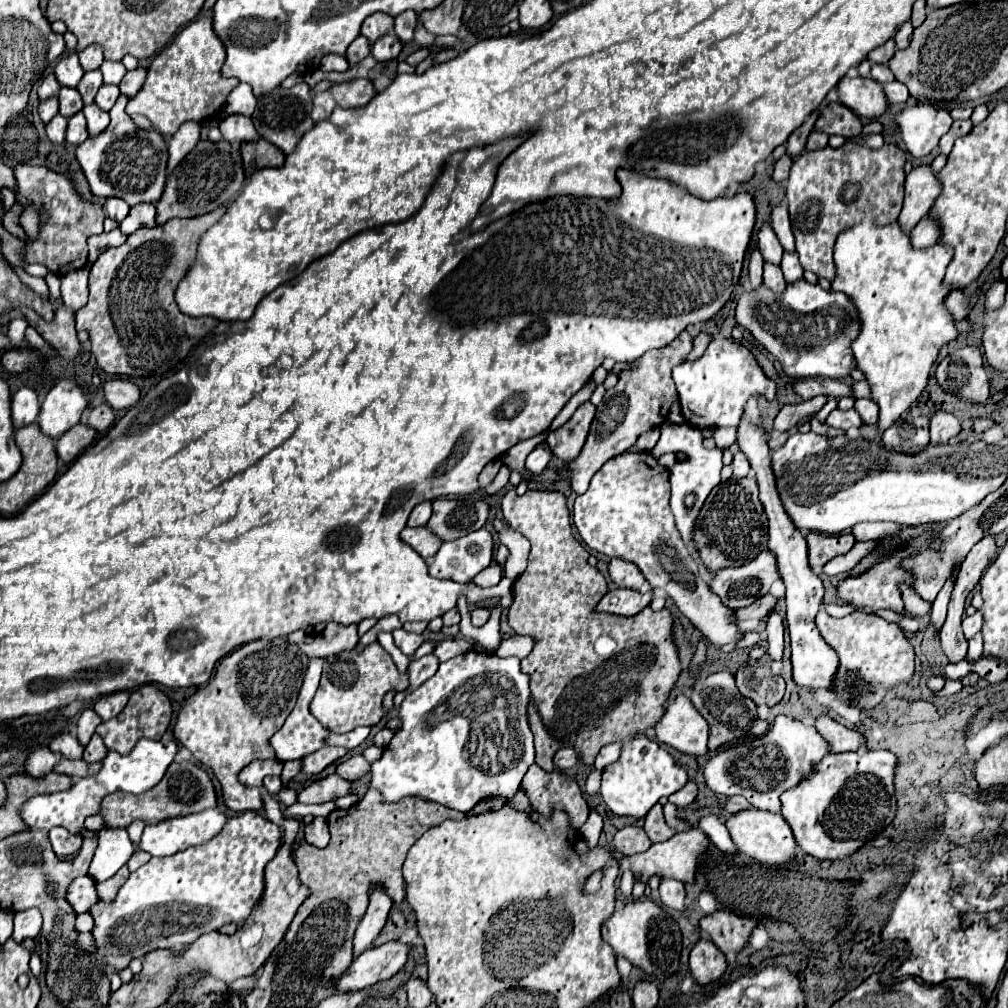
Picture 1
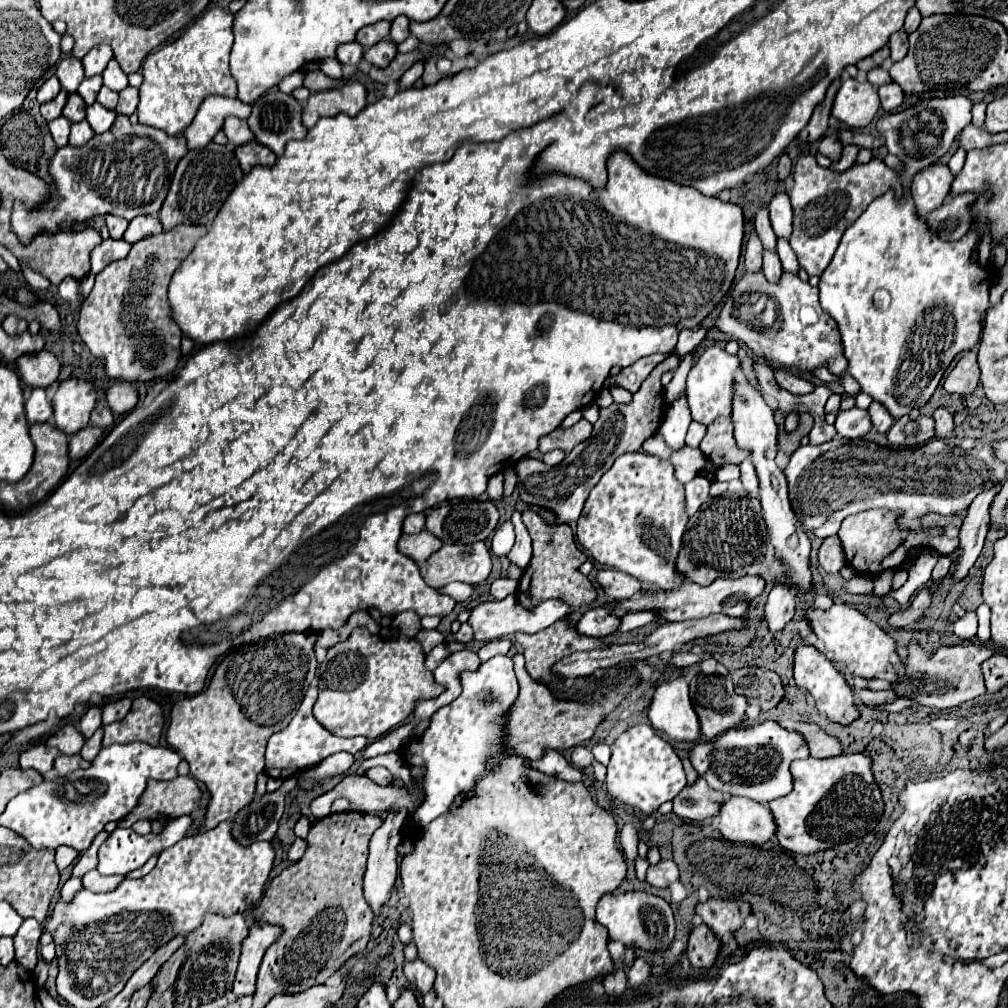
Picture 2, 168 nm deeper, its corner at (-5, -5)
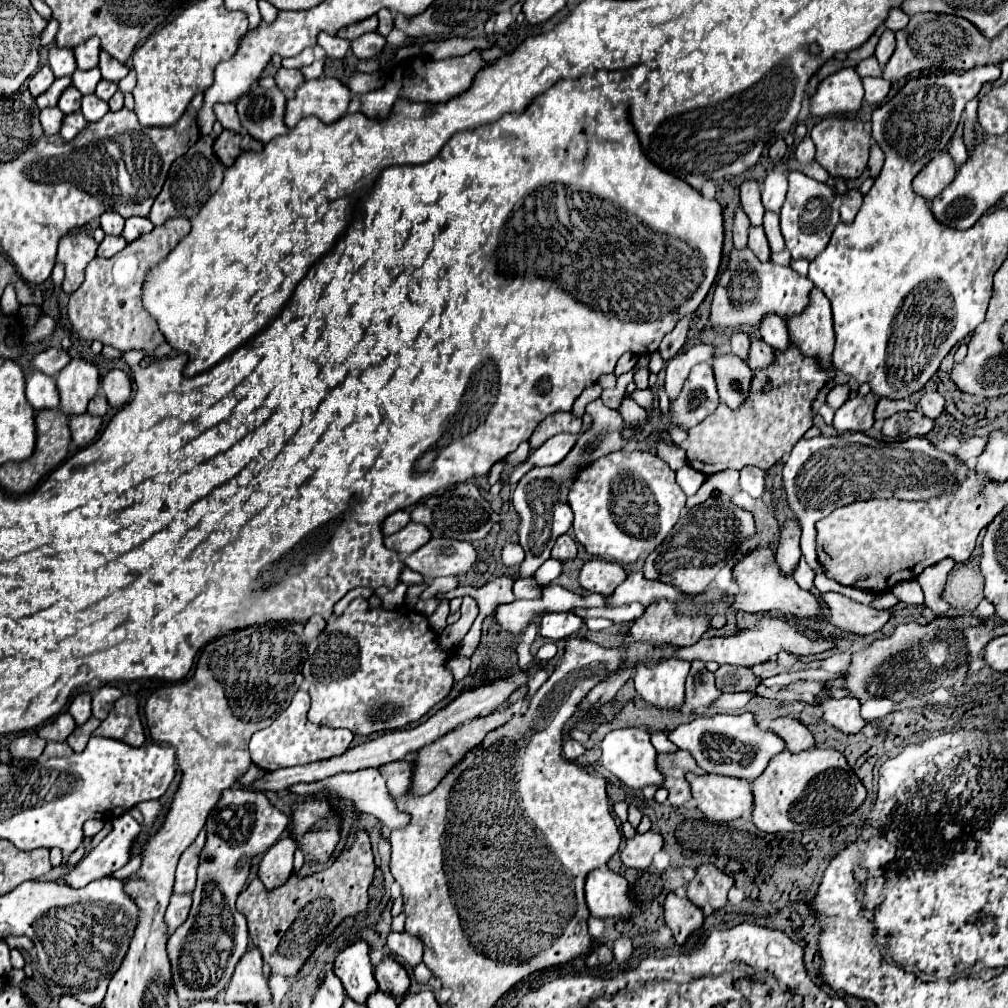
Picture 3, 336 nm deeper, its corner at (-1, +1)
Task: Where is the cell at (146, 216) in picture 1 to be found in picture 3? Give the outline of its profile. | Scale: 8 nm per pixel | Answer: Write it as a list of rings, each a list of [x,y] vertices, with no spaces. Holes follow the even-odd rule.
[[[130,217],[130,219],[126,221],[126,227],[124,227],[124,231],[122,231],[122,237],[124,237],[128,243],[132,243],[132,241],[136,241],[140,235],[150,233],[152,229],[154,229],[154,225],[152,225],[146,217]]]

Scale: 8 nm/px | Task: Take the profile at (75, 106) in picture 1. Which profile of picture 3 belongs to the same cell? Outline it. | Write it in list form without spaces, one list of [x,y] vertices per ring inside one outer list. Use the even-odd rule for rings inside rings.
[[[68,87],[64,93],[62,93],[62,97],[60,97],[60,101],[58,101],[58,107],[62,109],[62,113],[74,113],[74,111],[80,111],[80,99],[82,99],[82,95],[80,95],[80,91],[76,89],[76,87]]]

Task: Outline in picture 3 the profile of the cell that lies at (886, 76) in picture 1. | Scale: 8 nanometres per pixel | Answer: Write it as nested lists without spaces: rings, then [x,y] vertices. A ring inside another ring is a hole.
[[[868,57],[856,65],[856,73],[860,77],[882,77],[882,69],[874,57]]]

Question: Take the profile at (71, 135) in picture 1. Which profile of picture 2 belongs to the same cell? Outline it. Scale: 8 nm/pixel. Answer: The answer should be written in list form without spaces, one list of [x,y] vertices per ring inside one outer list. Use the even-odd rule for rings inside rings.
[[[88,121],[72,123],[72,133],[70,133],[70,145],[72,145],[72,147],[82,147],[82,145],[86,145],[92,137],[94,137],[94,131],[92,131],[92,127],[88,125]]]

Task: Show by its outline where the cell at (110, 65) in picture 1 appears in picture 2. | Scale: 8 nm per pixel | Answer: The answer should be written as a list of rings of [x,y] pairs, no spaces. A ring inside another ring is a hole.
[[[112,59],[112,61],[108,63],[108,67],[104,69],[102,77],[104,77],[104,85],[106,85],[108,89],[112,89],[112,91],[122,91],[122,89],[128,85],[126,73],[120,69],[120,65],[118,65],[114,59]]]

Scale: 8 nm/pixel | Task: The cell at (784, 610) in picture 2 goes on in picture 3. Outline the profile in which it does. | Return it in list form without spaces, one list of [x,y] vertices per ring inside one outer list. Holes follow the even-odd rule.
[[[786,519],[784,525],[780,527],[780,541],[778,541],[778,549],[776,549],[776,561],[778,567],[792,575],[792,571],[796,569],[802,553],[800,553],[800,523],[796,519]]]

